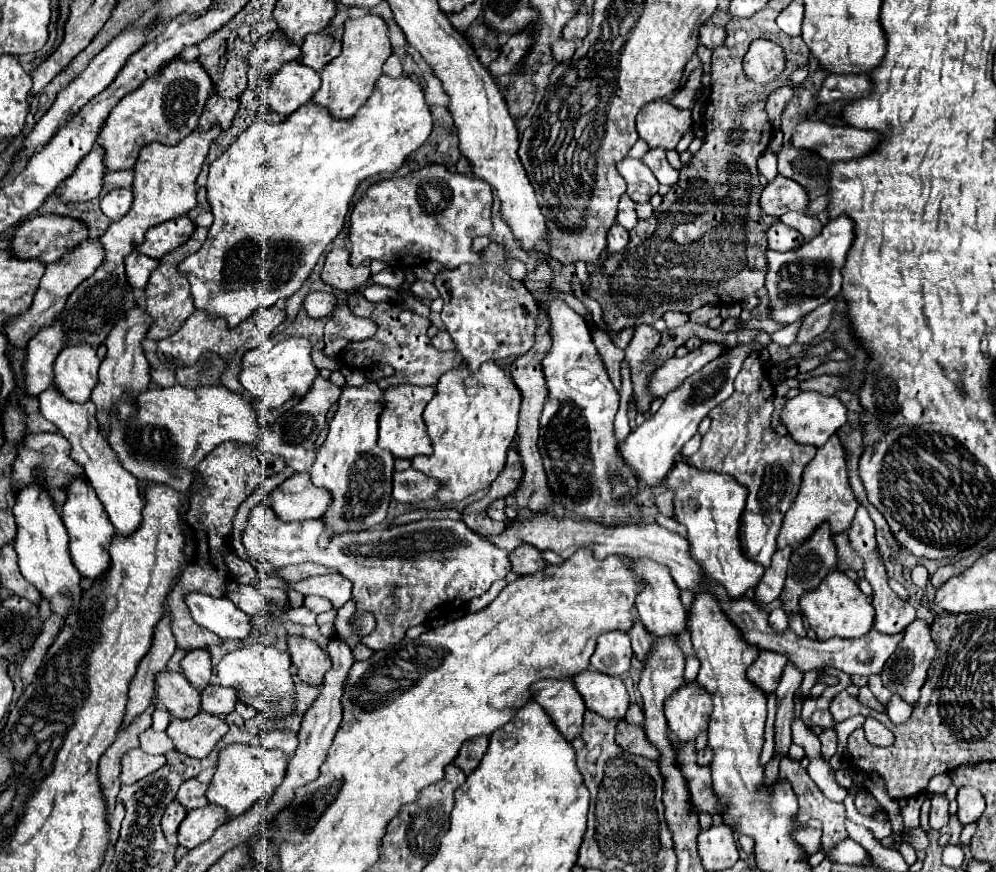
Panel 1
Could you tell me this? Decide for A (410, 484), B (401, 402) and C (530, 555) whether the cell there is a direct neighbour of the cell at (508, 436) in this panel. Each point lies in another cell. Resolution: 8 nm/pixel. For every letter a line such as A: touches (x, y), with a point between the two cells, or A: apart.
A: touches (428, 477)
B: touches (426, 428)
C: apart

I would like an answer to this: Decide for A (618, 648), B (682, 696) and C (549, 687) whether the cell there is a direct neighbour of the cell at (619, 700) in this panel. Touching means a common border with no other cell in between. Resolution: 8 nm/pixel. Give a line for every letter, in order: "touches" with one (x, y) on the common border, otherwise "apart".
A: touches (605, 673)
B: apart
C: touches (578, 693)

